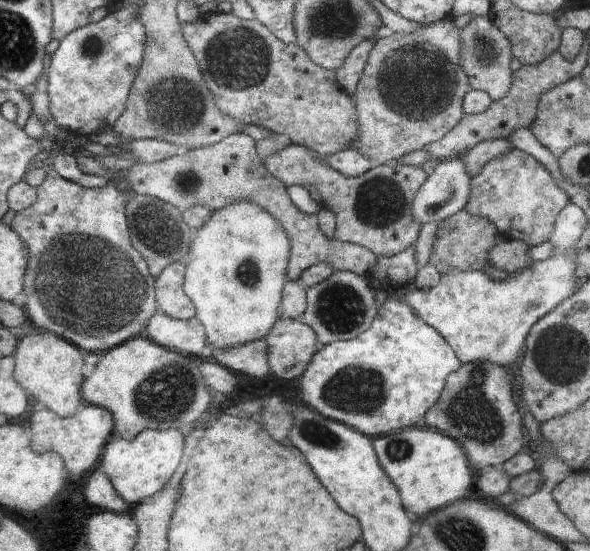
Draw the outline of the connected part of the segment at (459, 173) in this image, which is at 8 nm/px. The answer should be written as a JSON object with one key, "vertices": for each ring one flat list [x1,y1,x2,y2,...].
{"vertices":[[462,156,431,165,430,174,412,204,412,215,423,226,426,222,453,218,466,207,471,194,471,175]]}

